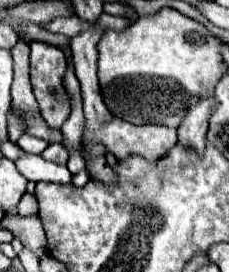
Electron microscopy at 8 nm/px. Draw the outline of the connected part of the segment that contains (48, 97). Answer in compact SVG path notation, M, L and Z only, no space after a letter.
M30 42L30 78L32 78L32 88L34 96L40 104L40 114L46 120L46 124L52 130L60 130L64 120L70 116L70 106L58 102L58 92L64 88L62 78L66 72L66 58L60 48L44 42Z

